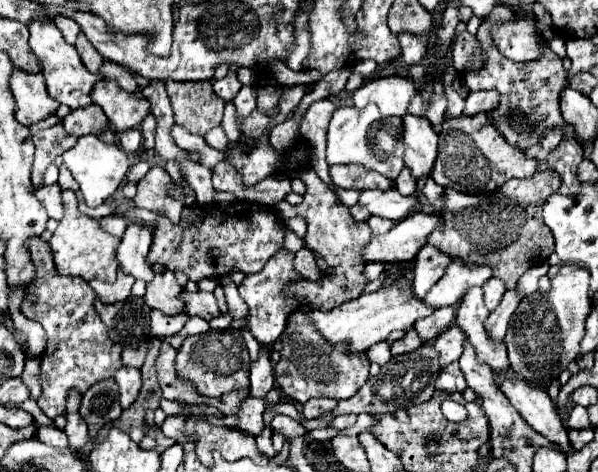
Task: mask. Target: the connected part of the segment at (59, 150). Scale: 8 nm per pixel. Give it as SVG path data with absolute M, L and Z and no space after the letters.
M56 124L48 130L40 130L32 134L35 146L31 181L34 189L41 188L42 176L48 168L50 162L54 162L58 156L62 156L66 150L70 150L76 142L78 136L66 134L62 124Z

